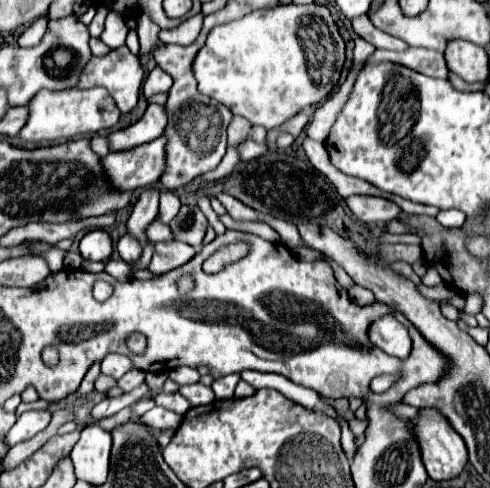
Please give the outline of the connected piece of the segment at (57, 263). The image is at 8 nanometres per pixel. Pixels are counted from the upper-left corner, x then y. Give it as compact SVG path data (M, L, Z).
M50 248L47 252L42 254L43 258L48 263L51 272L57 272L64 268L64 258L67 251L57 248Z

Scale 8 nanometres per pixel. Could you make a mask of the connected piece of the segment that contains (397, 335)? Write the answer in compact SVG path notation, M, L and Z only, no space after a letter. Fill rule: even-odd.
M383 315L379 319L375 319L367 331L371 343L375 347L379 347L381 351L385 351L387 355L395 355L399 359L407 357L411 351L411 337L407 333L407 329L403 329L403 325L399 321L395 321L395 317L391 315Z

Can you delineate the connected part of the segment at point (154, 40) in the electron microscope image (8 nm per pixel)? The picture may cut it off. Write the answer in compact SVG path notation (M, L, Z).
M147 15L139 17L137 19L137 35L139 35L139 43L141 43L141 49L139 49L139 59L143 61L145 57L151 55L151 51L159 45L159 25L155 25Z

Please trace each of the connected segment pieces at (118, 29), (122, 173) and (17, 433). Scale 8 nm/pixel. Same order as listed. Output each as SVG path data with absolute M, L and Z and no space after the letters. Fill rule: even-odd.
M109 13L105 19L105 31L101 35L101 41L111 47L112 50L125 45L125 37L127 37L127 25L123 21L123 17L119 17L117 13Z
M161 135L149 143L127 151L111 151L103 157L107 177L121 189L147 187L161 179L167 163L167 137Z
M23 413L17 423L11 427L7 435L7 445L13 447L15 443L21 443L25 439L31 439L39 431L43 431L51 421L51 413Z

